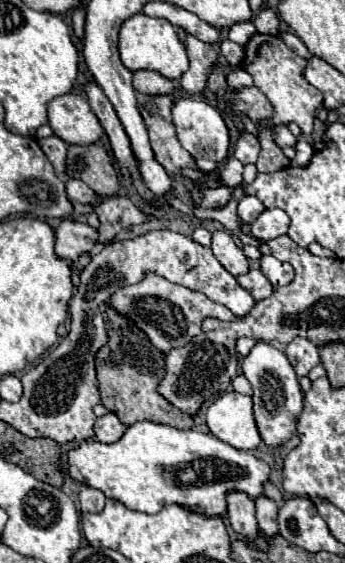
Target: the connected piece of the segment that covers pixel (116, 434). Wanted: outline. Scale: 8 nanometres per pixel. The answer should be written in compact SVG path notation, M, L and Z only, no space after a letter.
M107 413L105 417L99 417L95 423L95 437L101 443L115 443L123 437L127 427L117 419L115 413Z

